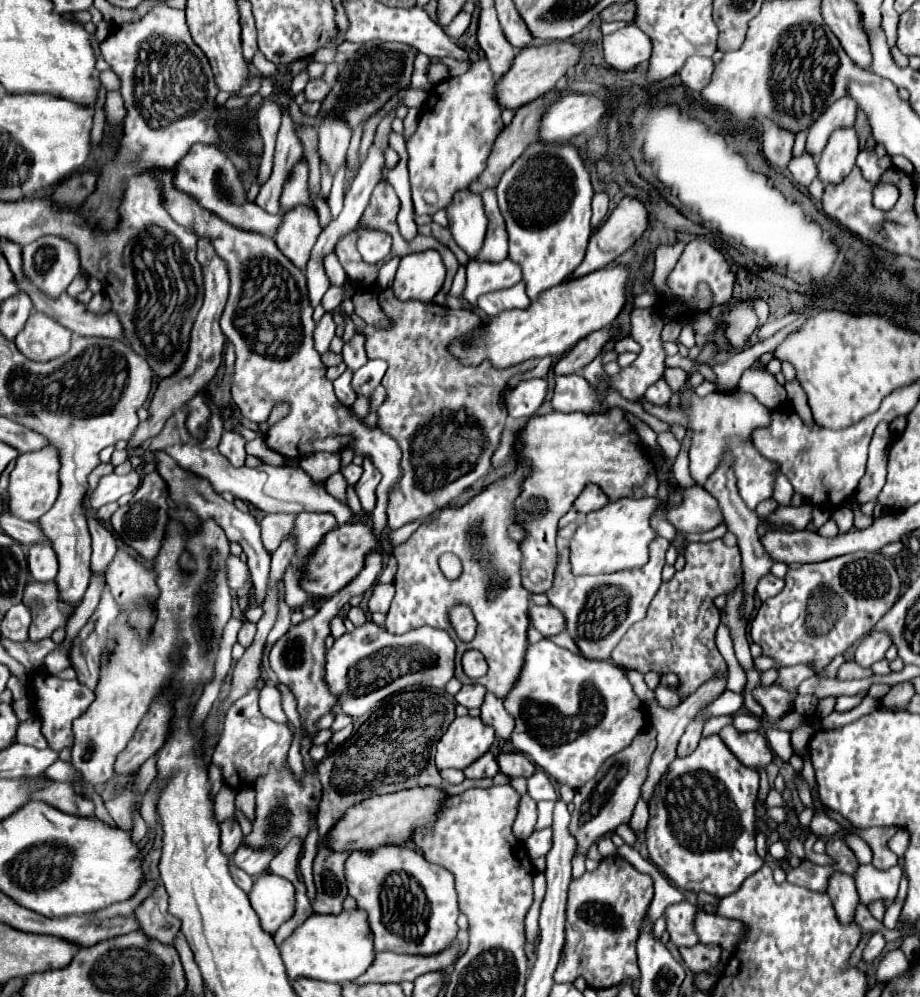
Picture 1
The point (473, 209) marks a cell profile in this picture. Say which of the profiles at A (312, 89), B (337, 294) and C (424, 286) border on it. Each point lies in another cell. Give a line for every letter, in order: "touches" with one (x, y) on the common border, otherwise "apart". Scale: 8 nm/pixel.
A: apart
B: apart
C: apart

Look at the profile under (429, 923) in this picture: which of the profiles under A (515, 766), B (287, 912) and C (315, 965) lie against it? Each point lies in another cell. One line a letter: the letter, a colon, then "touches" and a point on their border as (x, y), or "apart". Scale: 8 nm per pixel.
A: apart
B: apart
C: touches (368, 927)

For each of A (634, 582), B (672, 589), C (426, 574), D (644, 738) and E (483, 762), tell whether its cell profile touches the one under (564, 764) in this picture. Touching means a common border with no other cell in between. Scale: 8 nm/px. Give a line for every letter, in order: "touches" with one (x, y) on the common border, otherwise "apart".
A: touches (593, 659)
B: touches (617, 664)
C: touches (517, 670)
D: touches (611, 756)
E: apart

